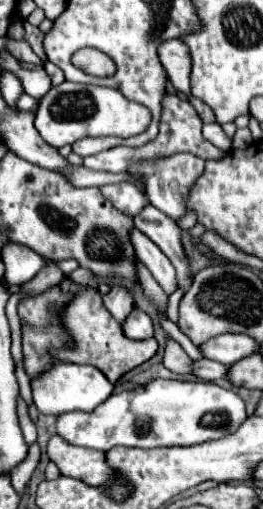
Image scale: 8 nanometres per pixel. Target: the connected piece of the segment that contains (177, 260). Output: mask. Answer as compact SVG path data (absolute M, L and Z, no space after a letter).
M147 205L139 215L133 217L133 225L141 233L145 233L171 259L173 267L177 269L179 287L187 289L191 285L191 273L181 247L181 229L175 225L175 221L159 209L155 209L153 205Z

